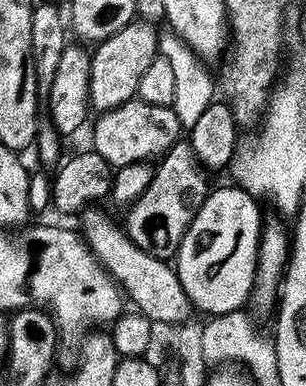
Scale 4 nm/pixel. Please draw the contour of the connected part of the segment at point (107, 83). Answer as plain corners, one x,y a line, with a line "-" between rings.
134,19
130,25
123,27
123,31
115,31
115,35
111,35
106,41
100,42
92,50
89,58
89,103
94,110
114,109
123,103
134,100
137,97
139,79
147,71
147,67
151,67
151,63
158,57
159,36
157,37
157,29
141,20

